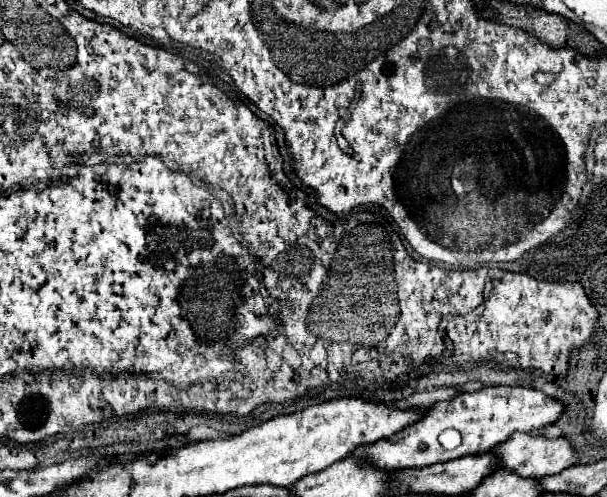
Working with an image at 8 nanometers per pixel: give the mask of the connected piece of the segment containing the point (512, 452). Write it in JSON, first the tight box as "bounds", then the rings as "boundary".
{"bounds":[493,433,579,477],"boundary":[[[515,433],[509,441],[503,445],[497,445],[493,449],[501,457],[501,465],[517,471],[521,477],[547,477],[561,473],[563,469],[579,463],[579,455],[575,453],[569,439],[549,439],[545,435],[529,435],[529,433]]]}

